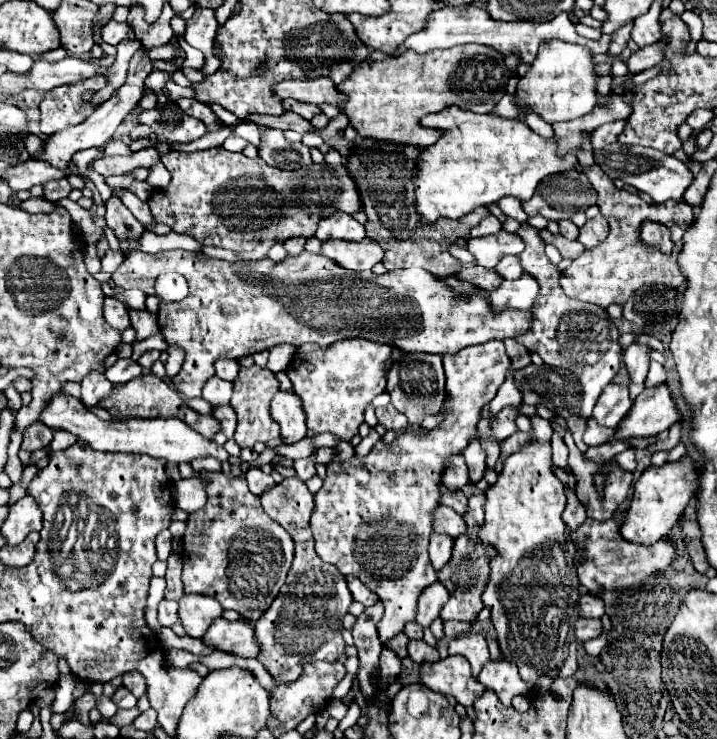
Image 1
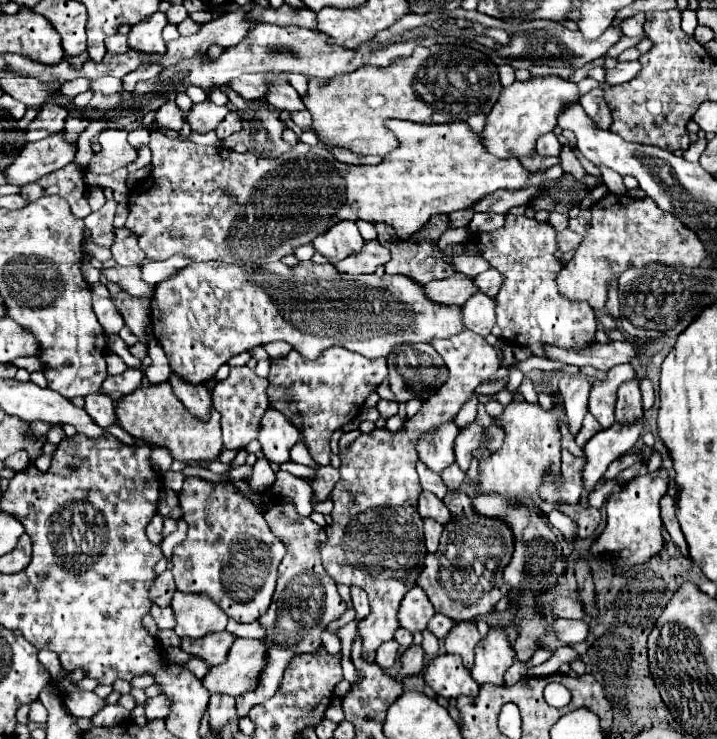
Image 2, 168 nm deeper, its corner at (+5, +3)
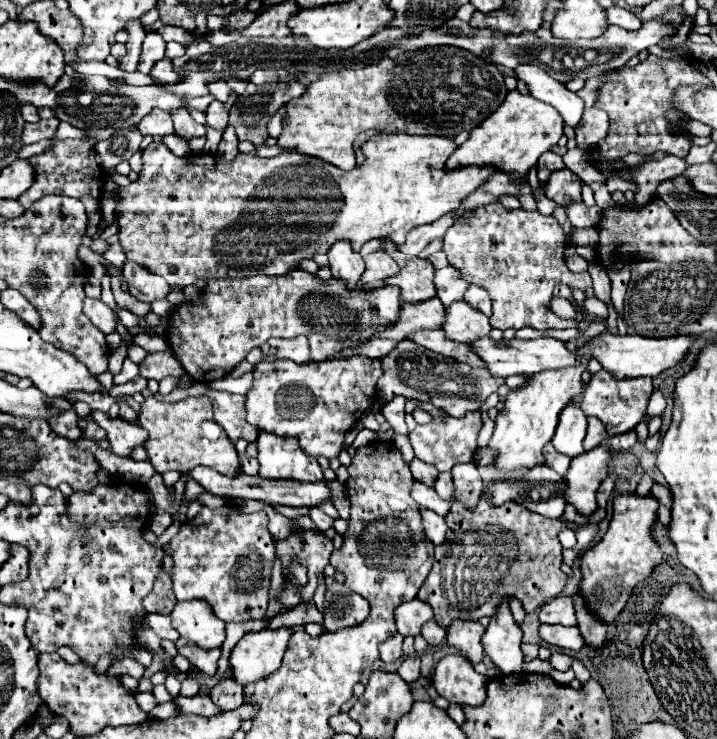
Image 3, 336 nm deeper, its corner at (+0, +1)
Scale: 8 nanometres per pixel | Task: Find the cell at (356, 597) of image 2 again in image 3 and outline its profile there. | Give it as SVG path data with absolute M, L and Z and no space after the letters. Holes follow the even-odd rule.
M333 582L325 592L327 608L323 608L323 628L339 630L361 624L369 616L369 604L363 596L351 592L345 584Z

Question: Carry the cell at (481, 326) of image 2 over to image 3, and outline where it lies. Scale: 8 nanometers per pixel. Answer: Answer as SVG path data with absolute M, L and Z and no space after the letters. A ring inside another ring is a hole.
M467 302L451 304L447 306L445 320L441 324L441 330L445 332L447 340L453 342L471 342L477 336L489 334L489 318L481 312L475 312Z

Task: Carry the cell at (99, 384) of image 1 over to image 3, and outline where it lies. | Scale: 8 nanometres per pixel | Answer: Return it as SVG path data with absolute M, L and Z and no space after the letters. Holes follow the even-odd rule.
M93 412L93 420L107 432L107 438L111 442L111 452L121 458L131 458L131 452L147 442L147 430L135 428L133 424L121 418L109 420L107 414Z

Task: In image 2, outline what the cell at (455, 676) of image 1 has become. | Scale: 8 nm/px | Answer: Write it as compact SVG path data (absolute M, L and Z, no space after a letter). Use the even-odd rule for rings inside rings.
M442 654L428 660L424 668L424 680L436 694L444 698L458 698L458 696L476 696L478 684L470 678L470 672L464 668L462 658L454 654Z

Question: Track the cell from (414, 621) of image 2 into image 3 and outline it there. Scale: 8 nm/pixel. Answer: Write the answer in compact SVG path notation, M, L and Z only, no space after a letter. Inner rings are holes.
M417 598L403 602L395 610L395 624L403 636L417 636L427 620L431 620L431 608L427 608L427 604Z

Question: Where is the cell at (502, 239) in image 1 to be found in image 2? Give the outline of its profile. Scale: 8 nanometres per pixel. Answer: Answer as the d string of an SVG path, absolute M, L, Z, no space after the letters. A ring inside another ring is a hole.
M460 254L452 260L452 264L454 264L456 272L468 274L468 276L476 276L482 270L490 268L490 264L482 258L482 254Z

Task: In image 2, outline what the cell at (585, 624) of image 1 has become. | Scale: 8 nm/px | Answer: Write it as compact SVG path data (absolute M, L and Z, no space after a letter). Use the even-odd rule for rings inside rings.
M556 620L554 622L554 632L558 638L566 644L578 644L584 642L588 636L588 624L584 620Z

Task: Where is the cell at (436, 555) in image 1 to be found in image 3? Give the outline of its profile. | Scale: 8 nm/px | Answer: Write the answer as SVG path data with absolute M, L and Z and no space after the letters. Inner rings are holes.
M419 506L419 512L421 512L421 522L423 522L423 532L427 534L427 538L435 546L441 544L445 532L447 532L445 518L439 518L439 514L435 514L435 512L431 512L429 508L423 508L423 506Z

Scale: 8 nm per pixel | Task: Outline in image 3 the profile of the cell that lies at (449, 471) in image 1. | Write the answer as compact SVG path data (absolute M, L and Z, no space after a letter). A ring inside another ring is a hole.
M467 412L463 418L433 418L433 422L425 426L417 426L411 434L411 446L415 450L415 456L427 464L433 464L439 472L449 472L455 464L473 462L473 456L477 452L477 434L481 430L481 412Z

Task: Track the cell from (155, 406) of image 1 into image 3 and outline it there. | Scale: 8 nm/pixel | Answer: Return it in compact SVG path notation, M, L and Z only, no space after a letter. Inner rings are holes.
M149 396L139 414L139 426L149 432L149 440L145 450L149 452L149 462L153 468L163 474L167 470L177 472L189 472L195 466L209 466L221 472L223 476L235 478L239 476L239 456L231 440L227 440L227 434L219 424L213 420L213 408L209 398L187 398L181 402L165 404Z

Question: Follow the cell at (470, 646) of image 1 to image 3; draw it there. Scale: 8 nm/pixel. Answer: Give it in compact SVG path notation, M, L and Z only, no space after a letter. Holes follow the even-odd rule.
M453 620L447 628L447 644L461 650L471 664L479 664L483 660L483 632L485 628L475 620Z

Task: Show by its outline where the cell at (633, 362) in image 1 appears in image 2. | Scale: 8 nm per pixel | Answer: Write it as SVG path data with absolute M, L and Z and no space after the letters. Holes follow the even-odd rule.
M634 376L626 380L618 388L618 406L615 420L620 424L634 424L642 414L642 398L640 398L640 378Z

